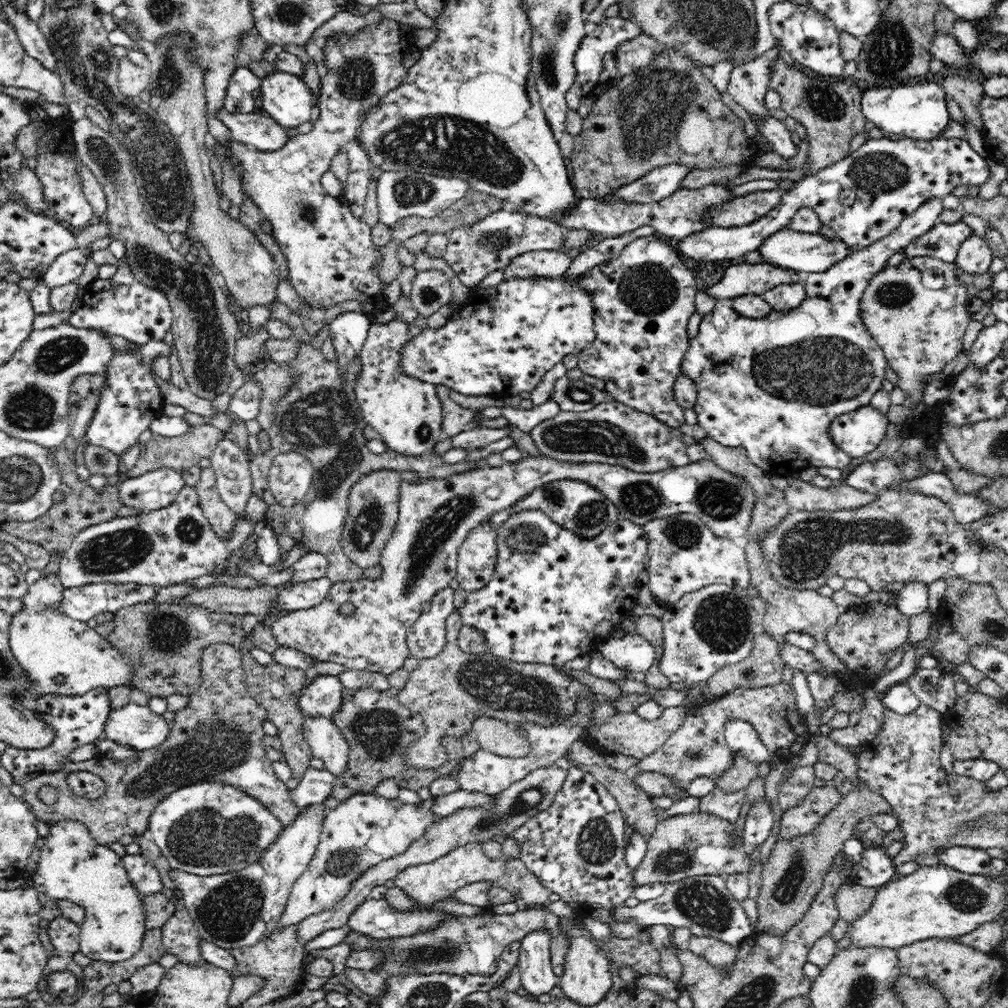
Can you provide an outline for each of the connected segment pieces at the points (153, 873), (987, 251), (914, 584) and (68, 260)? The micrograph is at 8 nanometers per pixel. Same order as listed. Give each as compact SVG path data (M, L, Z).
M141 853L126 854L122 858L128 877L142 895L156 894L164 890L160 872Z
M970 235L958 252L955 264L968 274L982 274L993 263L993 251L982 236Z
M908 580L904 583L906 585L897 592L892 605L908 618L927 612L929 610L928 584L917 580Z
M87 246L86 250L80 250L78 247L75 247L64 252L64 254L60 254L52 264L47 266L40 281L52 289L78 280L82 276L84 265L86 265L92 253L89 246Z

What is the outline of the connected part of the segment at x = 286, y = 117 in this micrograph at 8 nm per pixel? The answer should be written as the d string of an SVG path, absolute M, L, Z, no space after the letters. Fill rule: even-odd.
M278 69L261 78L259 106L282 128L296 129L315 117L312 91L298 75Z

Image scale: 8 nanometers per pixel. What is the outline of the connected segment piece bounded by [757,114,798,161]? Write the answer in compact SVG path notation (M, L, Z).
M770 114L762 122L758 122L758 131L764 135L770 146L773 147L777 158L788 160L798 154L798 147L792 142L791 131L782 121L776 120Z

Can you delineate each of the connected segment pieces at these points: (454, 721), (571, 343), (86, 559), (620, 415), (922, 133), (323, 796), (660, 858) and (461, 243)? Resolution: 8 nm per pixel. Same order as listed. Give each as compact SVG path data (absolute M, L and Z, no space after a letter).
M455 610L446 620L444 650L432 659L422 660L420 668L410 672L408 682L396 696L400 704L422 716L425 734L442 740L450 736L460 739L464 734L471 733L473 720L478 717L490 717L508 724L516 722L530 726L554 726L573 715L577 702L589 695L590 688L570 677L568 673L560 672L559 668L553 665L518 664L490 654L475 655L463 652L458 645L458 636L463 626L460 614Z
M565 275L551 279L516 277L508 279L507 281L503 280L496 286L490 286L488 288L478 287L469 292L466 303L454 311L452 317L444 326L438 329L430 329L427 327L412 334L412 339L402 348L402 352L400 352L402 353L402 356L400 356L400 369L408 376L432 383L433 385L443 384L450 390L454 390L464 396L493 396L496 398L505 398L520 395L522 392L532 393L536 389L536 386L539 386L540 380L544 378L544 375L552 366L556 366L556 364L562 362L562 358L568 356L568 354L578 356L578 352L582 352L584 348L588 348L596 338L596 331L594 331L594 301L592 301L592 295L590 295L588 291L580 289L578 280L580 280L580 276L571 282L566 281Z
M185 485L176 500L160 510L115 517L81 530L61 553L57 577L64 589L107 582L160 588L194 580L204 574L218 575L226 568L228 558L253 534L255 524L256 521L246 514L237 516L235 531L228 540L222 540L216 536L201 509L196 489Z
M606 400L586 412L558 412L558 416L543 420L531 430L532 438L541 454L571 463L604 463L618 465L634 472L660 472L690 463L686 445L670 433L668 427L656 417L638 412L617 400Z
M930 78L925 80L908 80L899 85L887 87L863 86L861 98L862 113L868 124L884 132L885 136L895 134L908 139L933 140L942 138L950 121L950 114L944 101L946 92Z
M308 767L299 782L292 783L289 795L296 806L324 803L331 796L335 776L328 769Z
M698 810L660 820L656 832L648 836L642 862L632 871L632 885L636 888L650 883L668 884L698 875L748 874L756 860L744 850L743 839L736 839L732 824L728 819Z
M502 209L488 214L486 218L474 224L464 224L454 228L447 234L448 247L443 259L452 267L462 284L472 287L480 284L492 270L499 268L505 270L507 265L520 254L563 249L568 231L567 227L563 227L555 220L536 215L510 213Z

